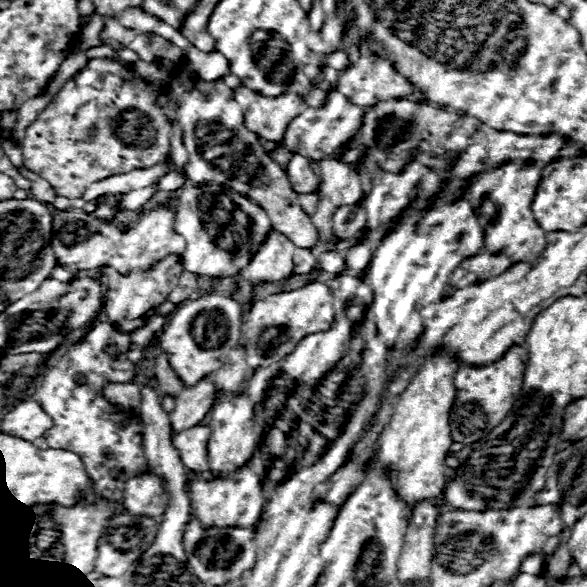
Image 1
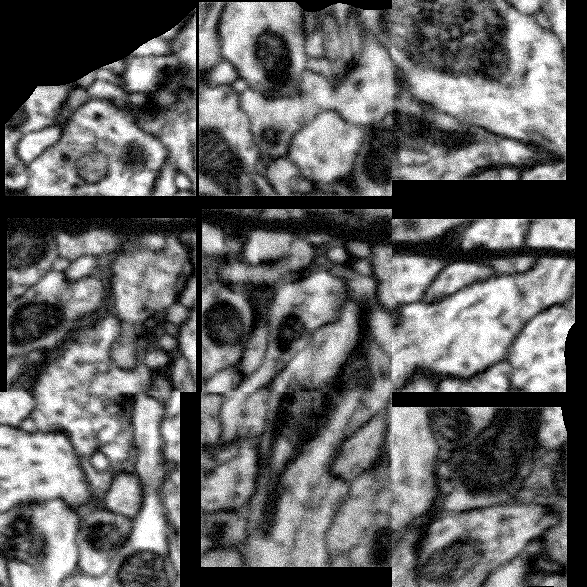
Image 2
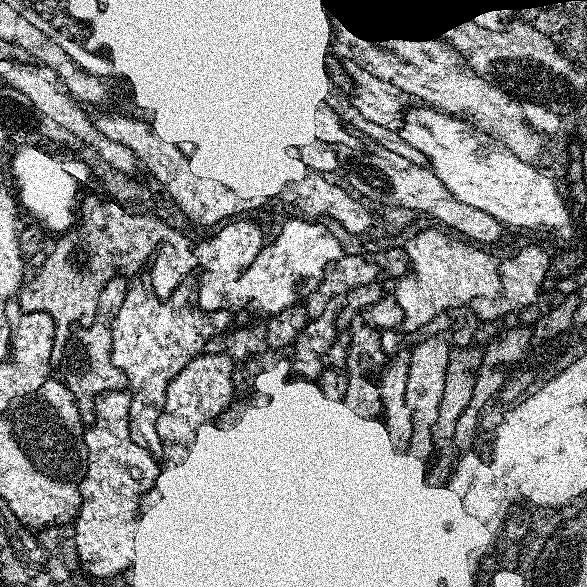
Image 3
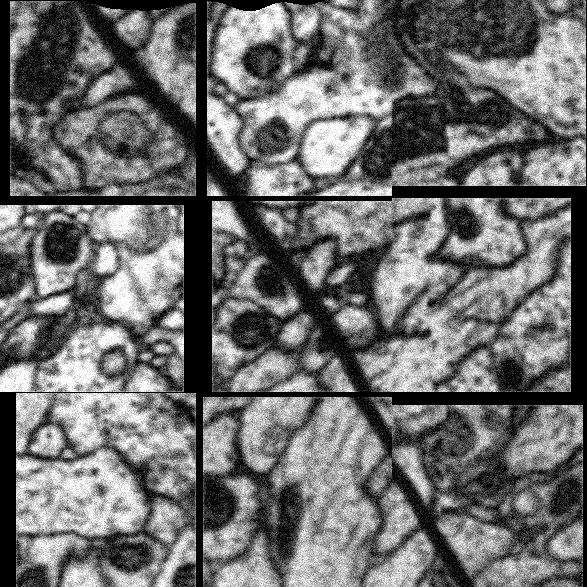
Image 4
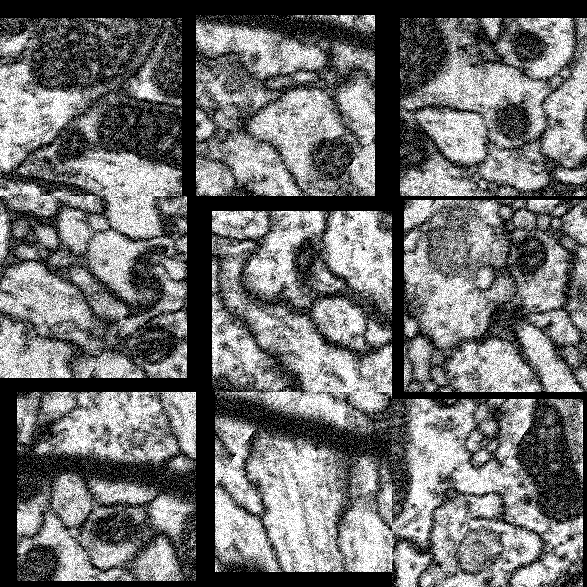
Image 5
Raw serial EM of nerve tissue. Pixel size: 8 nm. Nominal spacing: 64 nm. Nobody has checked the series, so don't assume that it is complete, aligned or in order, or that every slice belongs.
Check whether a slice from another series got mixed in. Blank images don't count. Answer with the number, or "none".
3

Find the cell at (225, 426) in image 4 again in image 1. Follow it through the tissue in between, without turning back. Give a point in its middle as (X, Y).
(192, 443)

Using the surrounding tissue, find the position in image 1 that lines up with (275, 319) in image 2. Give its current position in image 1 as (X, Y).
(264, 325)

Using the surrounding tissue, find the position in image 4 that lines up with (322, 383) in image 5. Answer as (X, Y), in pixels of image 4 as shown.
(444, 343)

